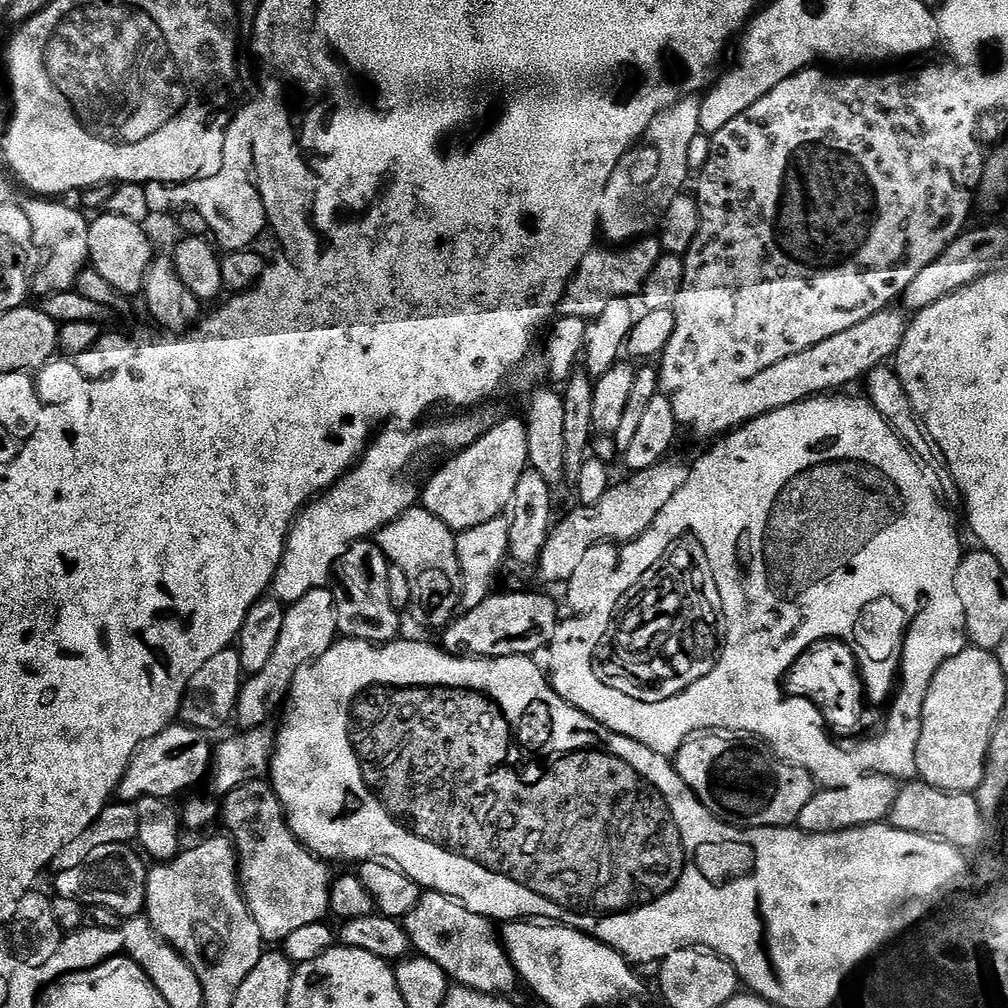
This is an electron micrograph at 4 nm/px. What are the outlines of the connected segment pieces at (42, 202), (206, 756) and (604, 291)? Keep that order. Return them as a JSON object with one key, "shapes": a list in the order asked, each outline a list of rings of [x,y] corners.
{"shapes":[[[[32,198],[29,204],[23,205],[28,221],[32,224],[35,247],[44,248],[45,254],[48,255],[44,260],[44,265],[32,276],[30,292],[36,298],[73,291],[78,274],[90,264],[88,259],[89,217],[86,218],[82,213],[75,212],[74,209],[60,203],[64,202],[49,203],[44,198]]],[[[173,722],[157,736],[141,744],[132,755],[130,766],[118,789],[121,801],[135,802],[144,796],[168,800],[187,788],[192,788],[200,779],[209,775],[214,755],[214,744],[205,733],[190,728],[183,722]]],[[[641,238],[619,250],[600,246],[600,256],[588,256],[588,264],[584,264],[584,268],[578,266],[572,275],[572,281],[560,299],[559,315],[591,322],[602,314],[602,310],[606,310],[609,302],[614,302],[614,298],[635,297],[643,289],[646,278],[650,278],[650,270],[654,270],[661,255],[660,241],[656,238]]]]}

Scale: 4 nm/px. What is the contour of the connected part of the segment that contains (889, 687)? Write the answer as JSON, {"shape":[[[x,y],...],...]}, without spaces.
{"shape":[[[825,394],[823,396],[813,396],[811,400],[803,400],[801,404],[794,406],[786,406],[782,410],[774,410],[770,414],[760,416],[756,420],[751,420],[743,428],[735,429],[723,437],[722,443],[717,449],[710,451],[710,462],[705,462],[702,470],[696,472],[696,477],[686,478],[684,483],[684,491],[680,492],[680,504],[678,510],[680,514],[680,528],[682,531],[680,536],[680,693],[674,698],[668,698],[666,701],[653,702],[650,706],[642,706],[640,704],[632,704],[632,700],[624,700],[624,696],[620,696],[620,692],[614,691],[609,687],[601,687],[600,684],[576,684],[576,688],[572,688],[572,692],[584,692],[584,700],[576,700],[573,705],[578,710],[585,712],[590,718],[597,720],[602,726],[606,726],[611,732],[622,734],[626,738],[634,738],[634,742],[642,742],[646,746],[650,746],[650,750],[654,750],[658,754],[672,758],[675,757],[676,751],[684,744],[685,739],[689,736],[697,734],[747,734],[752,738],[759,738],[763,743],[767,744],[781,760],[788,761],[789,764],[797,764],[800,768],[806,769],[816,781],[817,785],[824,788],[841,788],[846,786],[846,770],[852,764],[850,756],[852,756],[852,748],[850,742],[860,734],[864,736],[864,732],[876,732],[876,727],[869,722],[865,728],[860,730],[844,730],[848,728],[848,720],[836,720],[836,712],[816,712],[816,708],[836,708],[836,692],[860,692],[860,680],[858,674],[860,668],[862,670],[880,670],[880,680],[872,682],[872,692],[866,694],[866,702],[868,704],[860,704],[860,708],[874,709],[878,714],[882,714],[884,720],[892,720],[892,740],[888,740],[888,728],[884,728],[884,732],[880,732],[880,736],[876,736],[876,740],[868,740],[868,752],[860,752],[860,764],[868,764],[868,773],[875,774],[879,768],[916,768],[916,747],[918,746],[918,738],[922,730],[922,722],[920,715],[924,709],[926,702],[926,694],[930,682],[934,678],[934,674],[938,674],[938,670],[942,666],[942,662],[946,662],[950,658],[954,658],[954,654],[961,652],[963,648],[969,647],[968,627],[966,626],[966,610],[962,610],[962,601],[958,599],[958,590],[954,586],[954,578],[956,571],[960,565],[962,555],[962,547],[960,548],[960,532],[956,529],[956,520],[948,513],[948,508],[943,504],[941,493],[938,491],[937,485],[928,481],[928,476],[923,472],[921,461],[913,456],[912,451],[900,441],[900,436],[888,425],[886,418],[882,418],[882,414],[878,414],[878,410],[874,405],[869,404],[867,399],[860,398],[855,400],[852,396],[844,396],[848,394]]]}

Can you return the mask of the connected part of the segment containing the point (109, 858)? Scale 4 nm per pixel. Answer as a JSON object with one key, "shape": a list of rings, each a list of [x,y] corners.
{"shape":[[[126,844],[98,846],[82,866],[55,873],[54,892],[62,898],[75,898],[85,906],[114,910],[121,918],[136,918],[144,912],[148,869],[145,857],[135,847]]]}

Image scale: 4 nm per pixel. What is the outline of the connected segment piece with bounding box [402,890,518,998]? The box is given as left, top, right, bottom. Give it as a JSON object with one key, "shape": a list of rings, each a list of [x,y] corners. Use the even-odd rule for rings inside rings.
{"shape":[[[425,891],[418,898],[418,906],[402,918],[406,934],[413,949],[419,955],[430,958],[430,962],[446,970],[449,981],[461,988],[473,988],[487,996],[511,997],[518,985],[514,966],[504,949],[503,939],[494,929],[493,921],[479,916],[468,909],[459,900],[443,896],[441,892]]]}

